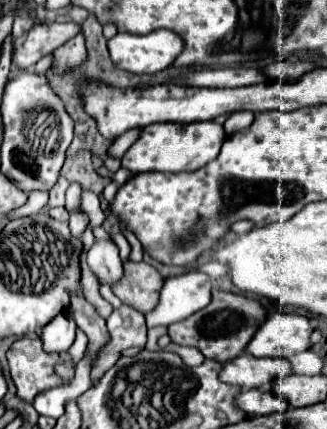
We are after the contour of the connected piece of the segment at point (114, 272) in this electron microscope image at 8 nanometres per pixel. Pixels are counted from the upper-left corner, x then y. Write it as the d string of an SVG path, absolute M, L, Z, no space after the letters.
M98 239L94 243L94 247L88 251L88 265L98 275L100 283L110 285L112 281L122 277L122 261L118 255L118 247L108 239Z

